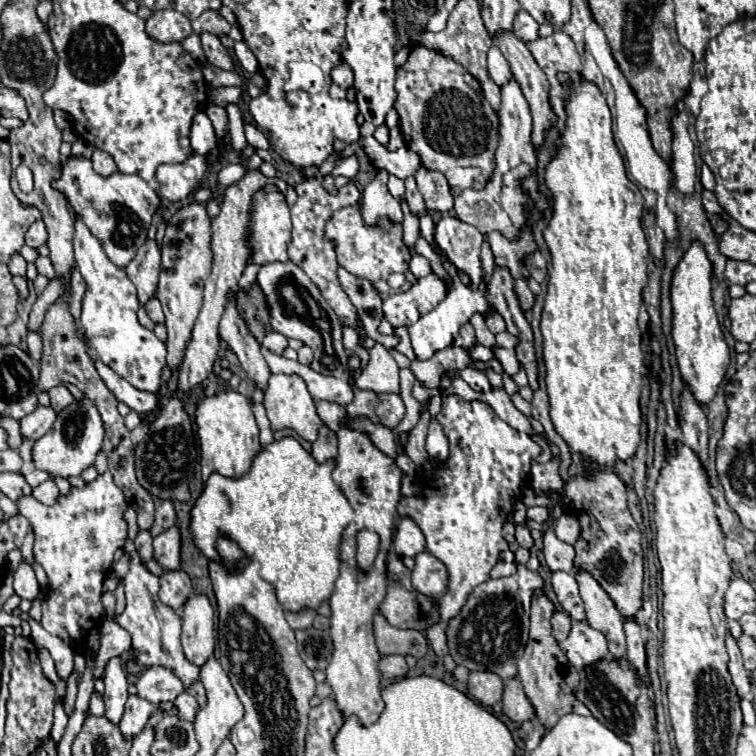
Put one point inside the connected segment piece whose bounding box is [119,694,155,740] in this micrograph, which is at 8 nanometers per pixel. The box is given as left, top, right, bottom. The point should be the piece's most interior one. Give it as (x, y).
(137, 712)

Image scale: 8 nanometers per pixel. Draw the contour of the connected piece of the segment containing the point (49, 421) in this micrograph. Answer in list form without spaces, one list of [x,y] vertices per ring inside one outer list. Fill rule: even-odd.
[[[39,406],[35,412],[31,412],[29,416],[21,418],[21,436],[27,440],[39,440],[41,436],[45,436],[45,432],[49,432],[49,428],[53,426],[53,420],[57,418],[57,414],[47,408],[47,406]]]

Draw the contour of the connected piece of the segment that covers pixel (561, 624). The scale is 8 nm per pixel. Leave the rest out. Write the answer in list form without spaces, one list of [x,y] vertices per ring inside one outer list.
[[[555,612],[553,618],[551,618],[551,624],[553,624],[553,636],[557,642],[563,642],[569,634],[569,628],[571,628],[571,620],[565,612]]]

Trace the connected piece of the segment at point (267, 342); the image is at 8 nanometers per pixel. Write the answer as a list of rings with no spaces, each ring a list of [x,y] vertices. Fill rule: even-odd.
[[[271,330],[271,332],[267,332],[265,334],[265,338],[263,338],[263,342],[261,342],[265,348],[269,348],[271,352],[275,352],[275,354],[281,354],[285,348],[287,348],[287,338],[281,334],[281,332],[275,332],[275,330]]]

